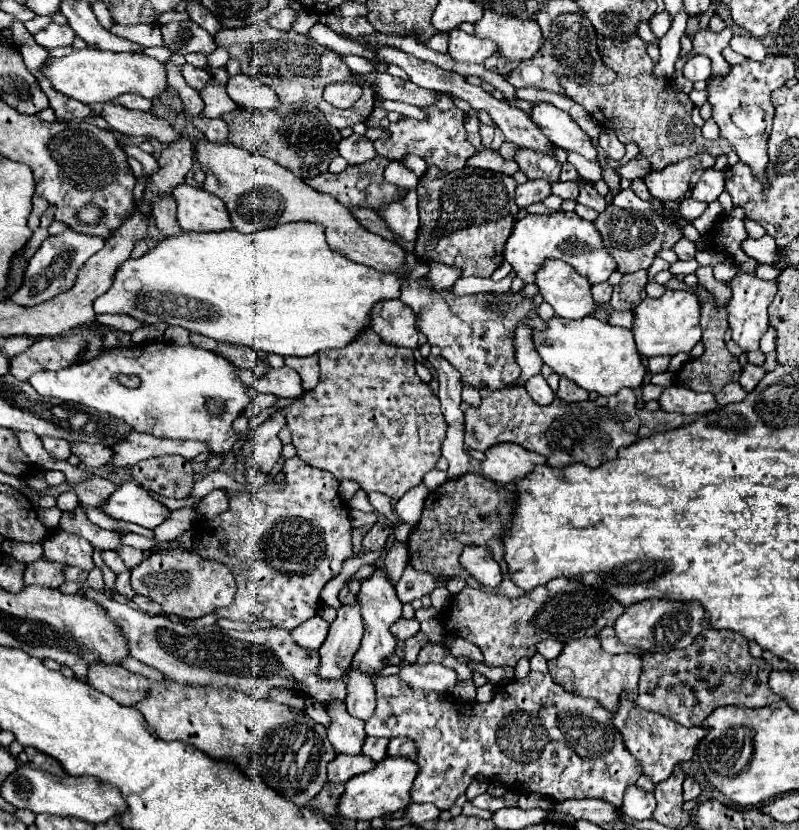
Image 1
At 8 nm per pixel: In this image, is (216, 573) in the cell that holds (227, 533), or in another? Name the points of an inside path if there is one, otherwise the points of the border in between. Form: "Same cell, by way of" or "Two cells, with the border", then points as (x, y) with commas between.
Two cells, with the border (198, 552), (200, 557), (204, 559), (214, 560), (227, 565), (237, 581), (235, 601), (229, 607), (215, 610), (213, 614)

